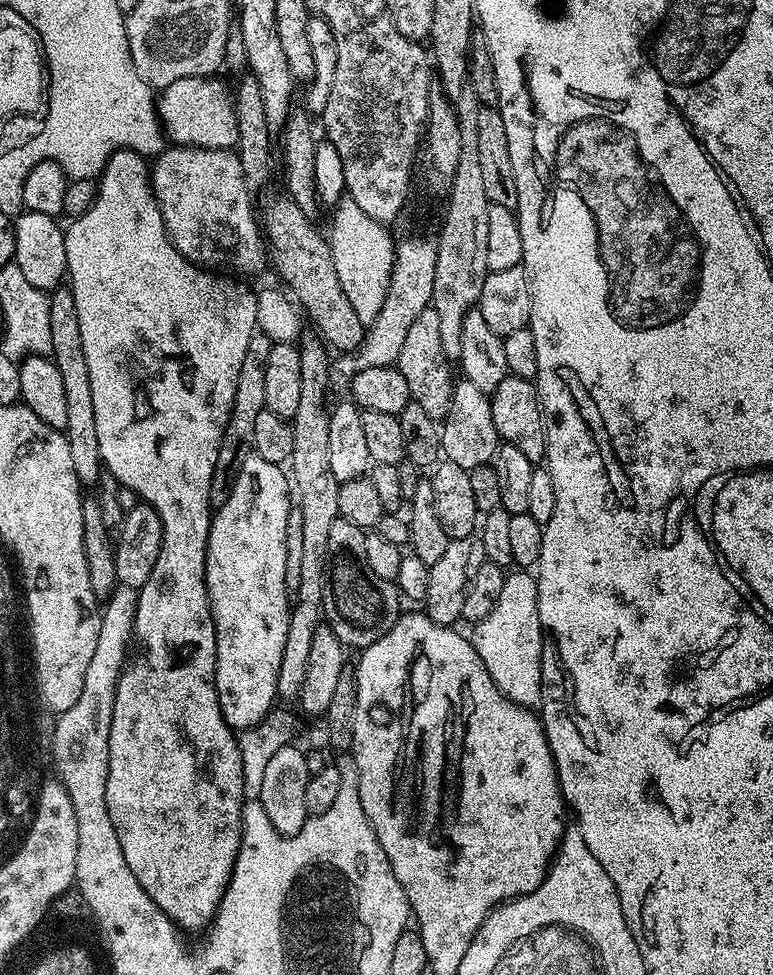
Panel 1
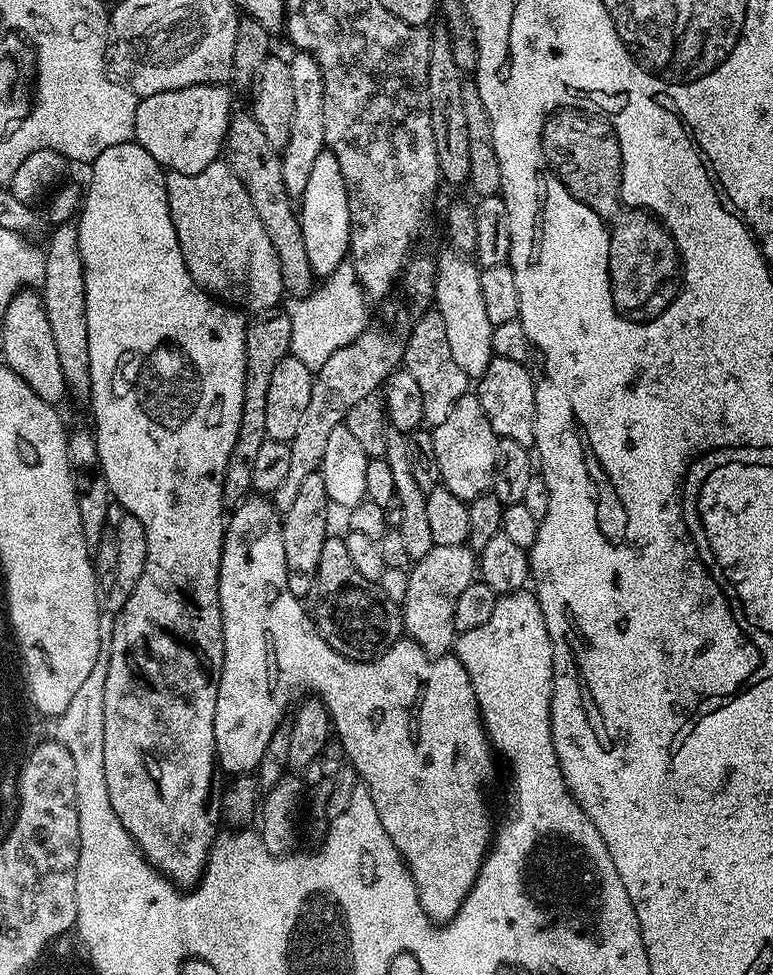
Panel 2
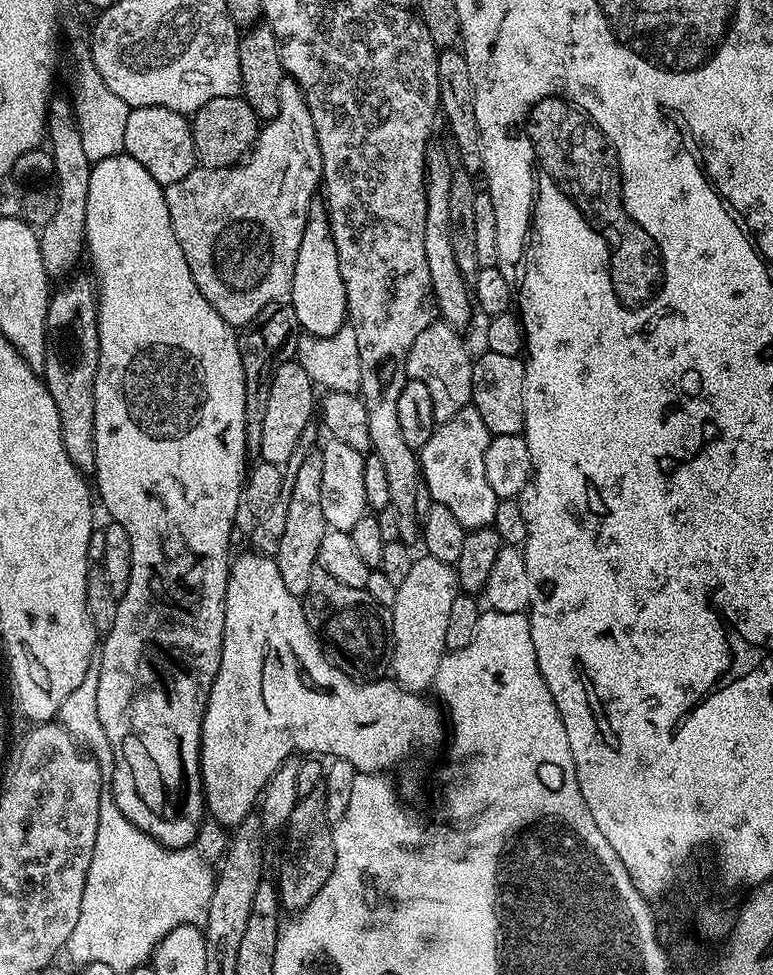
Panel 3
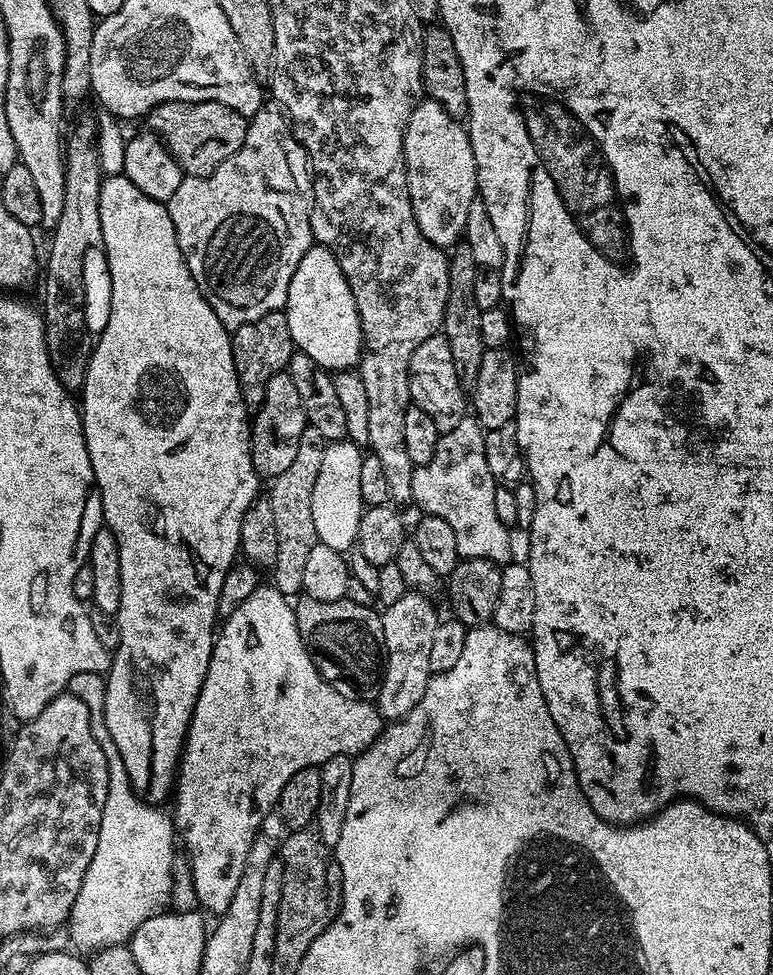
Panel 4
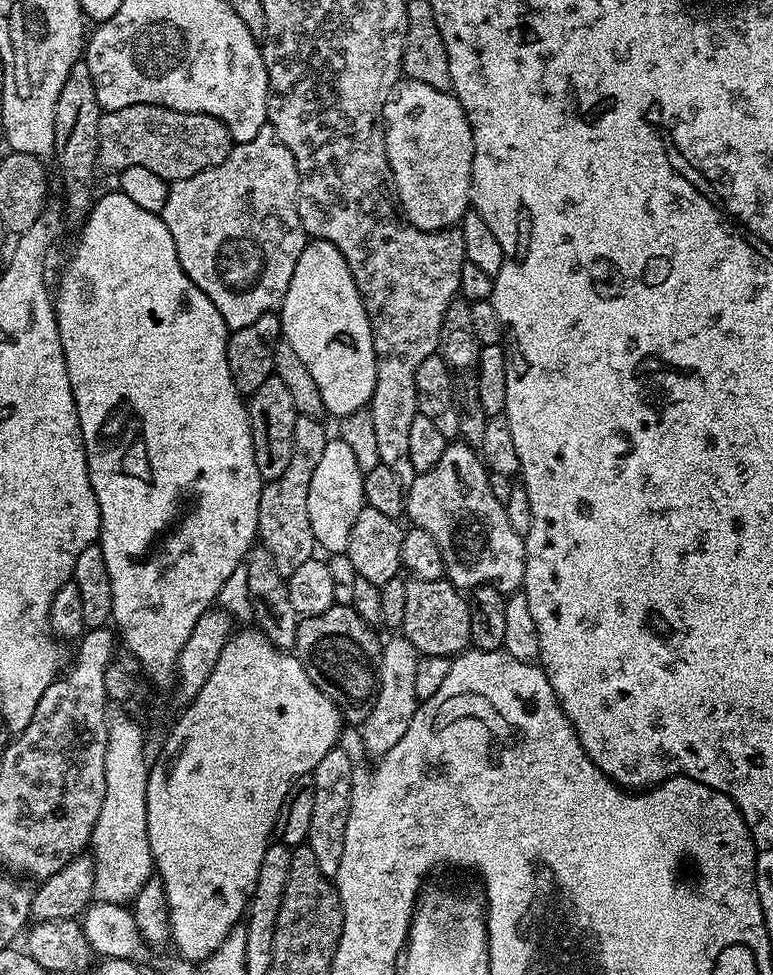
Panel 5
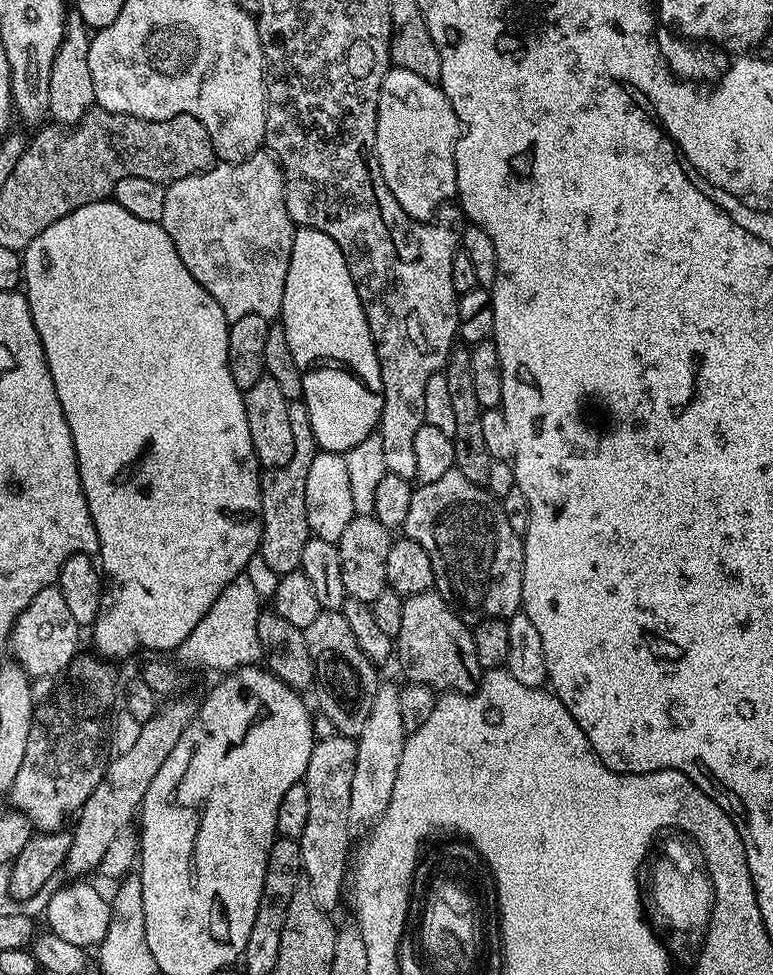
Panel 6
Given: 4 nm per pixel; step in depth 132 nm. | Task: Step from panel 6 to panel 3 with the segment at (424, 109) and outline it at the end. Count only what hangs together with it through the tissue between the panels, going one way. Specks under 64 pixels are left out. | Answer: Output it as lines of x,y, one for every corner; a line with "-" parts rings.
436,146
429,147
424,169
426,266
430,266
430,282
439,319
460,330
463,329
463,324
471,318
472,312
474,313
474,296
470,291
469,281
458,270
458,262
454,262
454,250
450,248
450,186
453,171
454,164
448,161
447,154

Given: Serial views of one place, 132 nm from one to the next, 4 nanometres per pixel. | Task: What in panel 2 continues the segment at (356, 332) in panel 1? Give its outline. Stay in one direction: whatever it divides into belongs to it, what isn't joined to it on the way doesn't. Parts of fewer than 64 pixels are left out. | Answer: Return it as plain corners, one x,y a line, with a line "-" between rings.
237,111
228,124
226,141
226,162
232,173
246,186
246,194
250,194
250,202
254,202
254,210
258,210
258,218
262,218
262,226
266,226
266,234
274,242
278,254
282,282
285,293
300,298
313,291
314,277
310,270
310,262
306,256
306,242
302,242
300,217
294,207
293,197
289,196
284,185
284,162
281,153
270,142
266,142
266,134
262,134
262,126
247,111

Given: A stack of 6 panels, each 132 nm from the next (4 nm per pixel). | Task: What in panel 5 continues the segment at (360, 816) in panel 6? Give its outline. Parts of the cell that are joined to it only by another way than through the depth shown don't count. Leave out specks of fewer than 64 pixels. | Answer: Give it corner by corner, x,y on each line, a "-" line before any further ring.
397,638
383,645
380,654
380,684
376,687
374,706
363,724
359,725
362,742
367,755
372,758
385,756
390,746
395,746
398,738
406,734
410,718
414,718
418,701
414,694
414,670
418,653
414,645
406,639

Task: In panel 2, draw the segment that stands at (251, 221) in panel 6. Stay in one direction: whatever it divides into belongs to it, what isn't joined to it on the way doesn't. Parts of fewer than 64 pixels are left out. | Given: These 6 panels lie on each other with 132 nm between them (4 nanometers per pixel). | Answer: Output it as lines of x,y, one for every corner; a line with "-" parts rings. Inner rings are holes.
300,50
295,55
296,57
291,57
290,60
290,79
294,86
294,122
290,130
288,144
282,150
282,159
284,162
284,185
286,190
289,196
299,198
302,190
306,190
306,174
310,174
310,170
314,166
314,158
318,158
318,154
326,145
324,142
324,127
322,126
322,102
324,101
322,70
310,52
-
227,162
206,166
206,170
193,176
168,172
162,180
162,191
168,195
168,219
174,239
180,244
186,270
197,286
203,288
209,296
248,314
264,312
281,303
280,296
285,295
285,290
274,242
270,240
270,234
266,234
262,218
258,218
258,210
254,210
254,202
250,202
246,186
242,186

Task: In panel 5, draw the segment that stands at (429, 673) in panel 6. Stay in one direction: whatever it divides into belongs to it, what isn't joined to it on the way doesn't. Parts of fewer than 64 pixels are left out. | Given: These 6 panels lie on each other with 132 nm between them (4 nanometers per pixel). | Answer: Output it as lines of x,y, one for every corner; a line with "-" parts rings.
415,578
404,580
406,586
406,618
402,625
403,639
411,642
420,656
447,656
455,658
469,647
472,635
470,634
470,610
468,600
461,589
452,585
447,578
426,582

